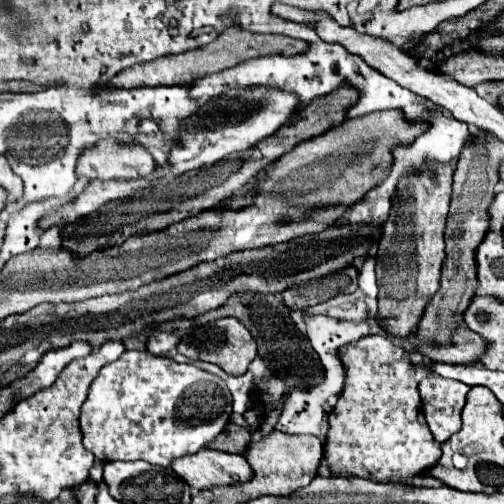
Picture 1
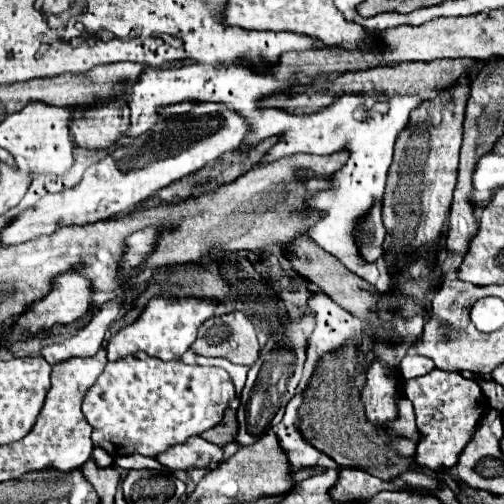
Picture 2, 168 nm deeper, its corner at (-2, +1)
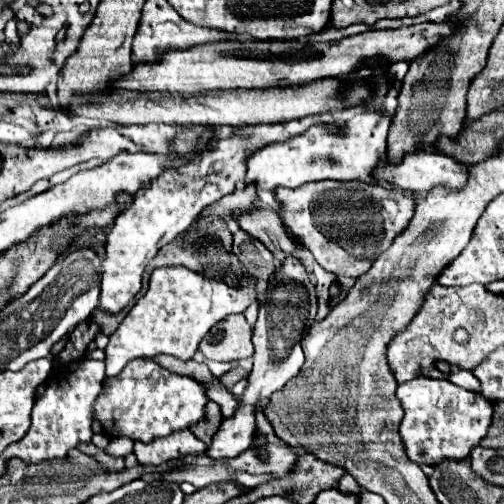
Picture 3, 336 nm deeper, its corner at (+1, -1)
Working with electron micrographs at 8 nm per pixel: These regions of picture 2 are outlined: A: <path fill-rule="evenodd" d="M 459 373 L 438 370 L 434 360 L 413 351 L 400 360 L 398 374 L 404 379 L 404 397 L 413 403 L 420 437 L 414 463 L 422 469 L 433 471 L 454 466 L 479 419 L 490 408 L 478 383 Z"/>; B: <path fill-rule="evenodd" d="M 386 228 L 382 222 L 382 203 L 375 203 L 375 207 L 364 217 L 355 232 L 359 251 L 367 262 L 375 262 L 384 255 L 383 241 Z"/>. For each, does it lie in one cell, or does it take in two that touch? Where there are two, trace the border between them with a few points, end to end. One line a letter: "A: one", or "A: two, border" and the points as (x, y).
A: two, border (435, 369), (424, 375), (404, 381)
B: one

